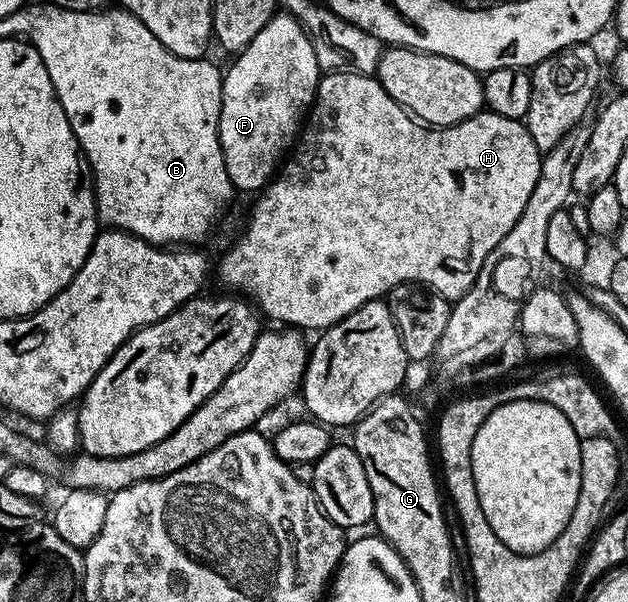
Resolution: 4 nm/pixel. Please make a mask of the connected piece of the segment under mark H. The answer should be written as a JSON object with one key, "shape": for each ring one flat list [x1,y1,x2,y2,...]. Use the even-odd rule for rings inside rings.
{"shape":[[326,73,319,80,318,94,314,96,314,104,310,107,301,145,302,149,295,148,277,176,257,194,258,202,250,213,250,222,247,223,242,238,223,255,222,262,218,265,218,281,227,285,230,288,227,290,235,294,245,294,272,320,283,321,283,326,297,327,302,331,306,331,306,328,325,331,364,303,385,298,390,290,407,283,421,283,447,299,463,297,478,280,484,259,488,259,496,243,500,243,500,239,504,239,504,235,512,231,520,215,524,215,524,207,528,207,532,187,536,187,536,179,540,179,543,159,532,135,519,118,483,111,467,121,461,121,459,125,427,127,398,105,396,99,388,95,388,91,384,91,377,76,365,73]]}

